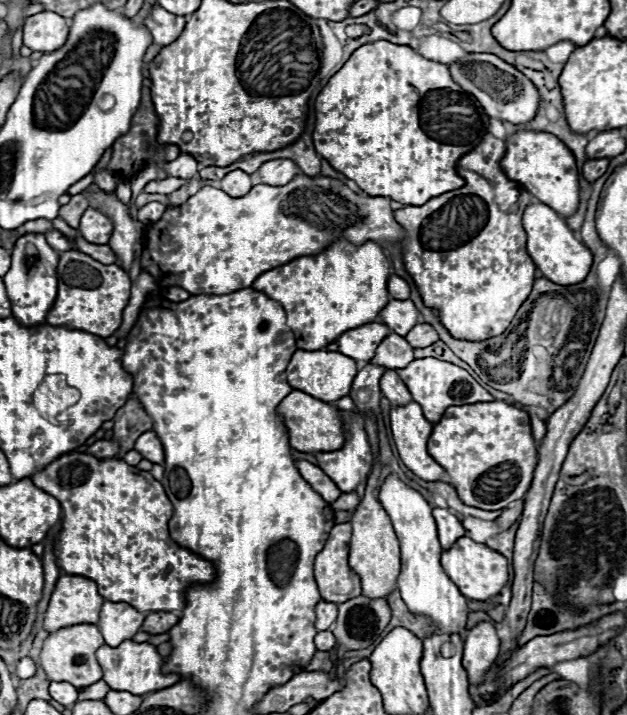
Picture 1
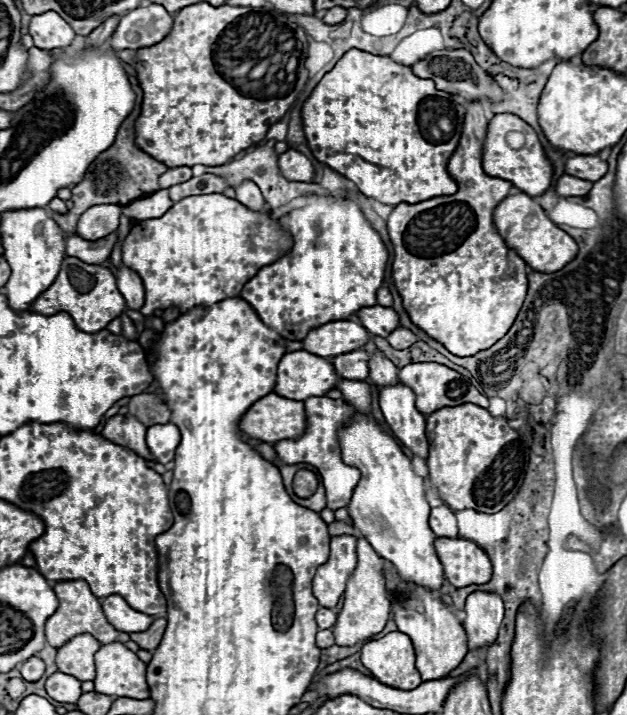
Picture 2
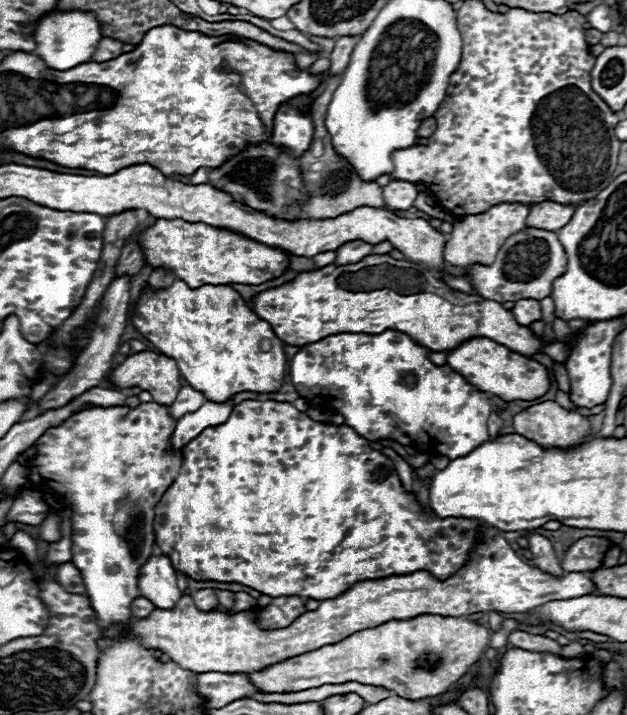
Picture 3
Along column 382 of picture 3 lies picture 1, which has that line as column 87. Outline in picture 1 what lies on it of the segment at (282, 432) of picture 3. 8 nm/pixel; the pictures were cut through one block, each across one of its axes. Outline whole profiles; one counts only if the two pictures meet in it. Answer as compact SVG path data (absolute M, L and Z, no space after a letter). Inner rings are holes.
M68 452L68 454L62 454L58 460L54 460L50 466L46 466L42 472L38 474L32 474L30 480L42 488L44 492L52 494L54 498L60 500L60 506L62 506L62 530L60 534L56 536L54 540L54 552L56 552L56 558L58 558L58 566L66 572L66 574L78 574L78 576L86 576L90 580L94 580L98 584L98 592L110 600L110 602L126 602L130 606L134 606L136 610L140 612L180 612L184 610L186 606L186 590L194 584L208 584L208 582L214 582L216 580L216 568L210 560L202 558L200 554L176 544L172 538L170 538L170 532L168 532L168 520L172 516L172 504L162 488L162 484L158 480L152 478L150 472L140 472L136 466L128 466L124 460L112 460L112 458L106 458L106 460L98 460L90 454L82 454L82 452Z

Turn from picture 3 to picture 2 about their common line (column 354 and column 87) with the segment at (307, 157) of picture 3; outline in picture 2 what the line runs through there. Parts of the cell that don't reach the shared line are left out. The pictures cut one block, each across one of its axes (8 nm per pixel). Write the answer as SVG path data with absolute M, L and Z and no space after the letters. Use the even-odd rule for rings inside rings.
M136 108L124 120L124 124L120 126L114 144L92 162L92 166L88 168L88 174L84 174L84 180L72 188L72 204L74 206L68 210L68 214L52 216L66 234L74 234L76 232L76 222L78 222L80 214L84 210L88 210L90 206L96 206L96 204L118 204L118 206L124 206L124 204L130 204L132 200L146 198L152 192L160 190L158 188L158 176L164 174L168 168L164 164L160 164L158 160L152 160L152 156L148 156L140 148L136 148L134 122L136 122L138 116L140 116L140 110Z

